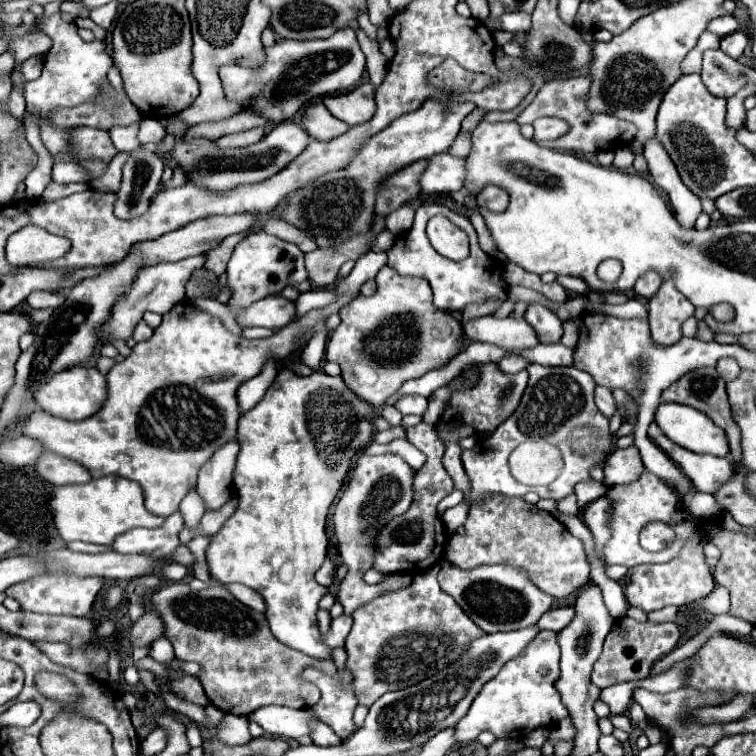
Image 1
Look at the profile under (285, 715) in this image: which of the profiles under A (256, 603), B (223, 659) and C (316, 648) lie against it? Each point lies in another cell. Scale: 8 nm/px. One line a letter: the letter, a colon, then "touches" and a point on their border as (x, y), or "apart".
A: apart
B: touches (278, 705)
C: apart

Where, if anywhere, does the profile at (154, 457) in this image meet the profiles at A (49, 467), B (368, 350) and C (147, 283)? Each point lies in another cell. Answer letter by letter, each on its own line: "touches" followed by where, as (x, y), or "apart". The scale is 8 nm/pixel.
A: touches (70, 459)
B: touches (348, 303)
C: touches (173, 306)

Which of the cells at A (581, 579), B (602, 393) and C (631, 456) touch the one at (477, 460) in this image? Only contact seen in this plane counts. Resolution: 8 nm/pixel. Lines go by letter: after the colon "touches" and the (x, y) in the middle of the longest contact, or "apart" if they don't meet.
A: touches (494, 495)
B: touches (597, 406)
C: touches (606, 455)

